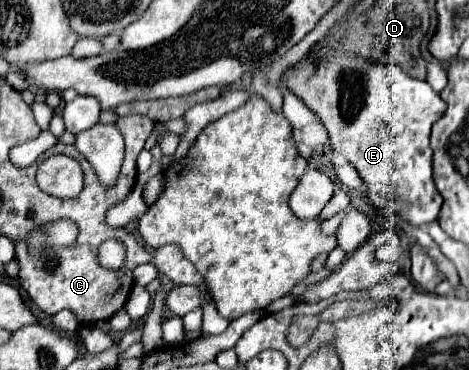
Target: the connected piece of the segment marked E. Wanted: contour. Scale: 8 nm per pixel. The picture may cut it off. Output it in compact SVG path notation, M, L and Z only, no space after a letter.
M326 42L318 44L320 48L310 52L292 68L284 70L280 82L294 92L312 112L322 118L332 142L332 159L335 162L350 162L362 176L368 186L370 202L382 212L390 214L388 188L392 188L402 200L410 204L402 204L400 214L414 226L424 226L434 222L442 208L442 194L438 192L432 176L432 148L430 148L430 128L436 120L442 118L446 110L446 102L438 92L430 88L428 82L416 80L406 74L398 64L372 64L360 56L344 56L346 52L338 48L330 48Z

